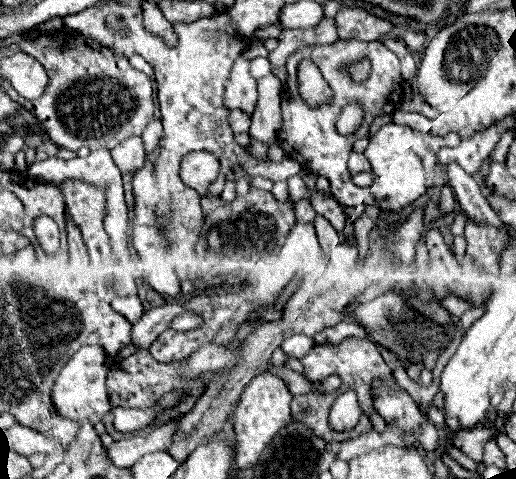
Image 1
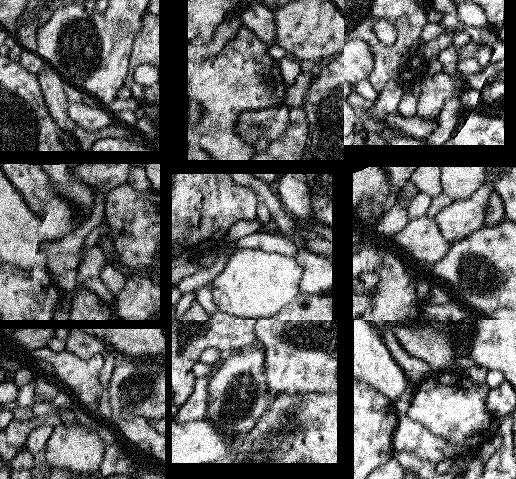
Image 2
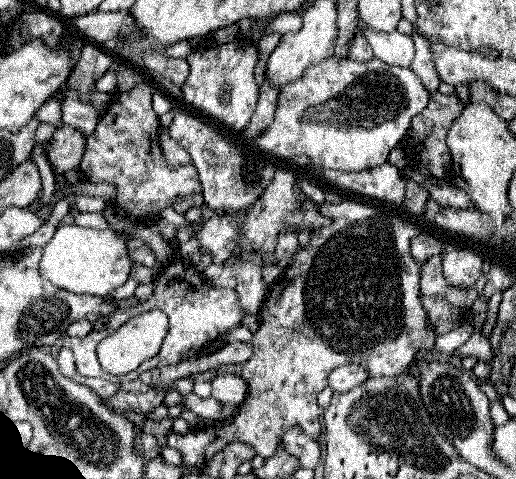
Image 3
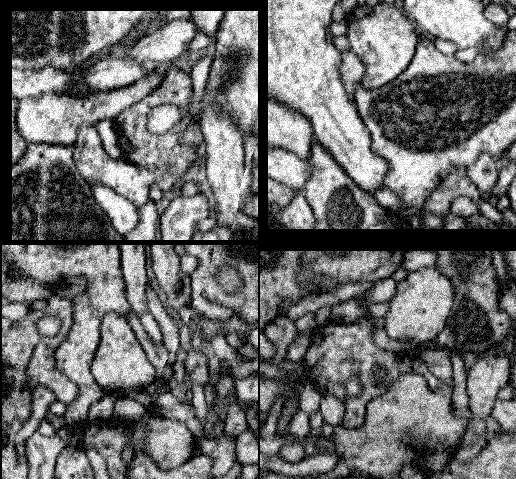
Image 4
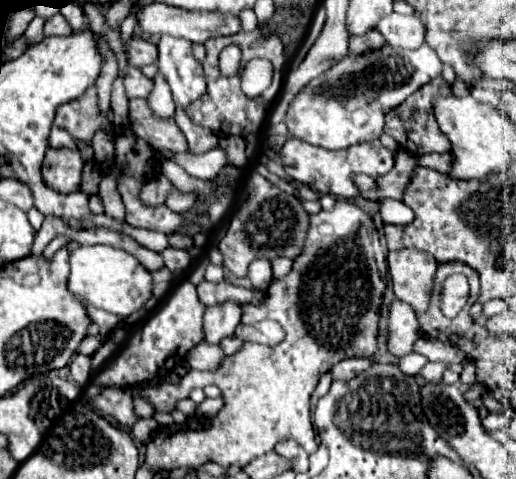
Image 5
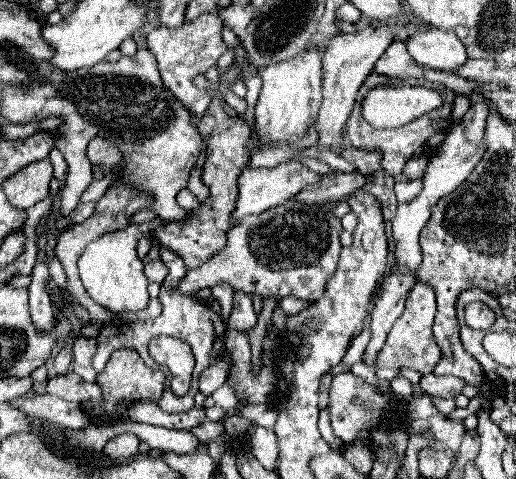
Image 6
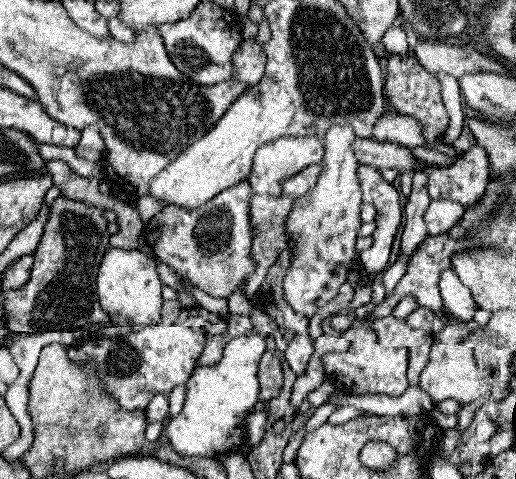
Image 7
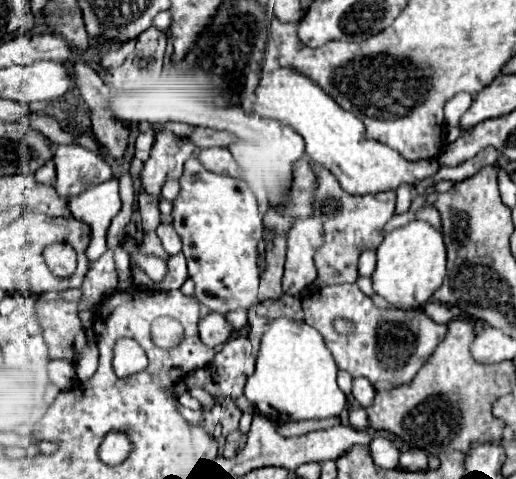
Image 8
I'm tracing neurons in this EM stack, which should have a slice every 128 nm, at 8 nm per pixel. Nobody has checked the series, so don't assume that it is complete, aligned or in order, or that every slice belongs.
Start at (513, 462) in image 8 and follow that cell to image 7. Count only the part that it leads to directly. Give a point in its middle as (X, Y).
(0, 472)

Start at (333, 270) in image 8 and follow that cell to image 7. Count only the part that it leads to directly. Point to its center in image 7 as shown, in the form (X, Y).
(210, 247)

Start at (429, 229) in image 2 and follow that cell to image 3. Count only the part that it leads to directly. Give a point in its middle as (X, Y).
(460, 68)

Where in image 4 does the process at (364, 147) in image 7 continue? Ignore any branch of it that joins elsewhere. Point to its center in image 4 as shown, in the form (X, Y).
(132, 182)

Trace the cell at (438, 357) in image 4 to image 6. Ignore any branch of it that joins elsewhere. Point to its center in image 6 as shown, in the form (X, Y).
(83, 349)

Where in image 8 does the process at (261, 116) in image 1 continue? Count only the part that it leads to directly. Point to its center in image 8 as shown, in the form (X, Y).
(364, 391)

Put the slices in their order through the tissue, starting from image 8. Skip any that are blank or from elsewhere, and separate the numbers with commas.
8, 7, 4, 6, 1, 5, 3, 2

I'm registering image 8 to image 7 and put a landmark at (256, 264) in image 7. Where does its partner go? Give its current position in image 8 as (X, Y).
(287, 229)

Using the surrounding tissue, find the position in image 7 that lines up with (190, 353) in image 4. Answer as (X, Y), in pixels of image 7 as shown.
(314, 363)

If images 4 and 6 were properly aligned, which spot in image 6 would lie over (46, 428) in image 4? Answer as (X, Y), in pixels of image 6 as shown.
(478, 421)

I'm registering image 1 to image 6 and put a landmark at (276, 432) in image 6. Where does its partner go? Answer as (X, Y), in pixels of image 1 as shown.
(192, 56)

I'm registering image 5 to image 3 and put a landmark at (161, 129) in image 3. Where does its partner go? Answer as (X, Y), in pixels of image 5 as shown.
(164, 156)

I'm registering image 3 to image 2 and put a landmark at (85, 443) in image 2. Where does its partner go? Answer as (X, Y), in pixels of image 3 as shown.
(94, 451)

